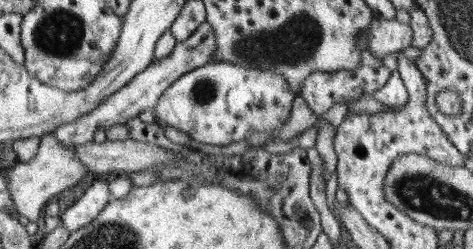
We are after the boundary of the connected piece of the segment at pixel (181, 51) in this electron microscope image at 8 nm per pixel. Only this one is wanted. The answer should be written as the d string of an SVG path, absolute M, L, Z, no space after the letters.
M207 21L201 23L200 27L197 27L196 31L188 39L176 42L174 50L168 54L168 57L164 57L162 61L153 62L145 71L136 75L130 83L124 85L114 95L104 99L88 115L82 115L72 123L60 125L55 130L54 137L69 147L88 143L93 141L94 134L98 129L106 132L115 125L126 124L128 120L136 118L144 110L153 110L164 91L171 87L182 75L209 63L212 54L216 52L216 47L217 43L212 26Z

